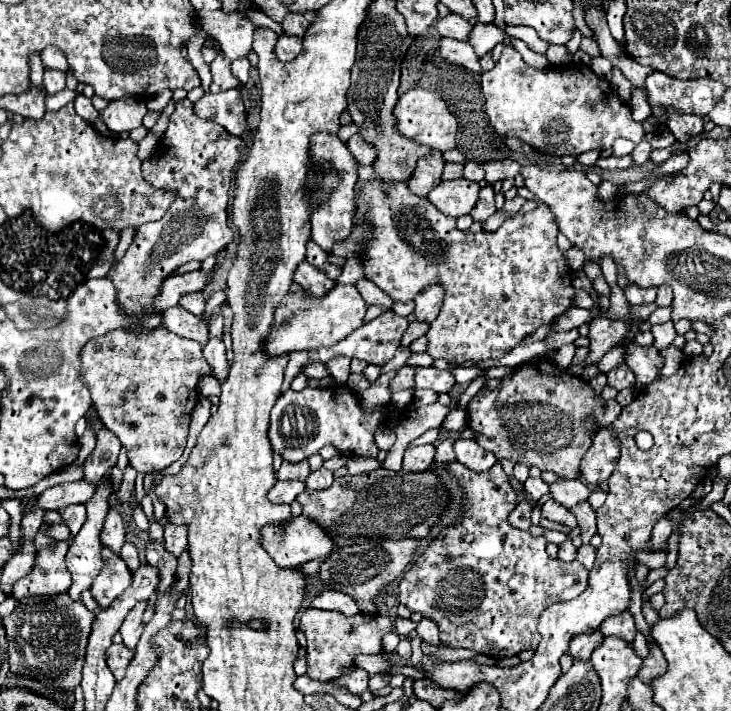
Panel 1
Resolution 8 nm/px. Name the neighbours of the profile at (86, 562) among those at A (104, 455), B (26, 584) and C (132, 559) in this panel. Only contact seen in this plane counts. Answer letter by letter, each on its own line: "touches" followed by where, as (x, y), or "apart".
A: touches (103, 476)
B: touches (68, 569)
C: apart

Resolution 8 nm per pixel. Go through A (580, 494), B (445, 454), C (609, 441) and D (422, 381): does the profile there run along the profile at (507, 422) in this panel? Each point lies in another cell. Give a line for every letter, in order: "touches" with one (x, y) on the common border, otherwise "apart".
A: touches (569, 478)
B: apart
C: touches (583, 456)
D: apart

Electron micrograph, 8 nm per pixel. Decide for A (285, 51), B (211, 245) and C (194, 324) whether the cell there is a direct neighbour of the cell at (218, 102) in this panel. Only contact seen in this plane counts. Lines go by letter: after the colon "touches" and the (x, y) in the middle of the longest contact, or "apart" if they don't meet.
A: apart
B: touches (214, 122)
C: apart

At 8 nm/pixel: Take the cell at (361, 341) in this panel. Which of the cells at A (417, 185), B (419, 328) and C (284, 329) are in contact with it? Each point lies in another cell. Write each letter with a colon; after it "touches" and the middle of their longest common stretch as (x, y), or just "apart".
A: apart
B: touches (402, 335)
C: touches (327, 346)

